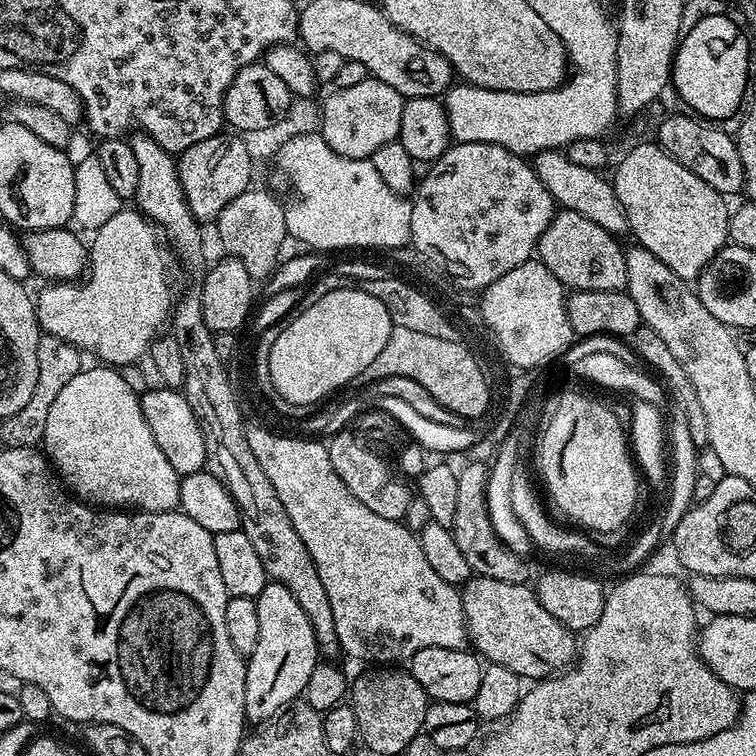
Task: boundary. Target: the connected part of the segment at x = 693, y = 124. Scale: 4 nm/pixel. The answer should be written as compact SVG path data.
M684 114L688 116L668 116L660 124L655 139L660 147L664 148L670 158L674 158L678 162L682 162L682 166L686 166L686 170L690 170L694 174L698 174L698 178L702 178L702 182L706 182L706 186L714 186L714 190L718 190L720 195L725 198L732 198L732 195L743 193L744 191L744 175L742 174L742 157L738 154L738 146L731 131L723 132L723 127L713 126L711 123L705 122L703 119L697 118L692 114Z

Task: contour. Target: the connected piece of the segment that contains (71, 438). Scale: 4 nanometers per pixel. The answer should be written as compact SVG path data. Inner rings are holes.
M112 366L85 367L66 386L50 414L46 414L46 434L42 441L43 451L57 477L66 485L71 495L89 506L107 506L112 510L139 510L142 512L171 512L180 503L180 475L170 466L166 454L158 450L150 426L142 414L140 397L130 388L120 370Z

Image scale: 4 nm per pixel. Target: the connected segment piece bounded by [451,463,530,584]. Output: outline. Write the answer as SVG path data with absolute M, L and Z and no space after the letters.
M468 464L457 471L458 494L454 498L454 522L452 523L452 537L458 542L458 550L473 573L486 578L495 578L498 582L511 584L528 584L528 568L524 565L525 557L521 553L510 550L494 534L494 526L490 522L490 510L486 502L488 489L489 465Z

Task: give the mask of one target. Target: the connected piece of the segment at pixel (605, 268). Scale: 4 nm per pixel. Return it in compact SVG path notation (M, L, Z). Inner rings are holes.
M557 211L550 226L542 234L538 245L538 258L558 278L565 289L581 292L582 290L610 290L622 292L628 287L626 282L625 249L613 233L602 230L598 222L582 218L582 214Z

